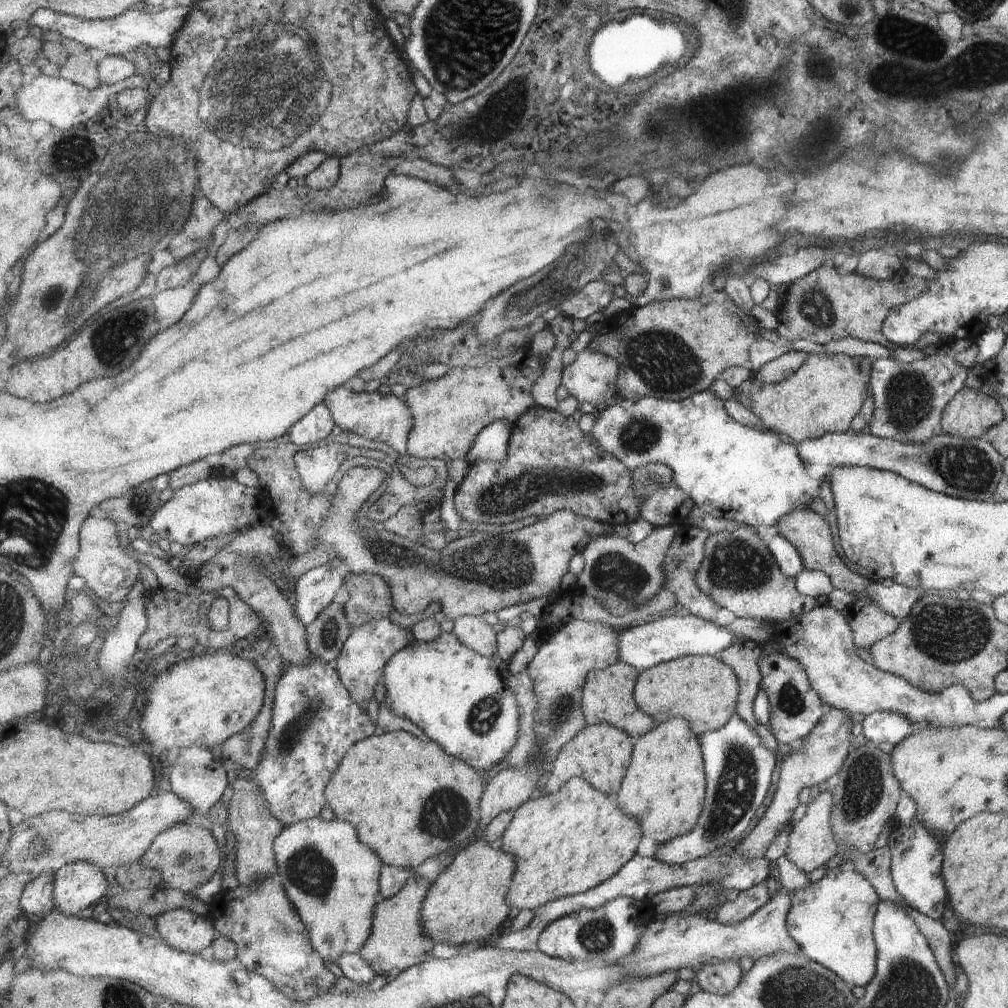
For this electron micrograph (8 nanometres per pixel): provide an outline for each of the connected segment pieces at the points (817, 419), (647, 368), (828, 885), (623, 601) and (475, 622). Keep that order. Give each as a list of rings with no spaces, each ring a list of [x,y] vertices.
[[[809,354],[800,369],[787,380],[761,386],[752,376],[736,388],[734,399],[749,409],[764,429],[784,435],[794,444],[820,439],[829,433],[847,433],[869,392],[872,361],[868,357],[845,354]]]
[[[714,292],[712,296],[698,299],[670,298],[666,301],[653,301],[645,307],[630,308],[624,316],[616,318],[614,328],[610,332],[597,334],[591,343],[591,350],[612,356],[621,364],[621,375],[618,380],[618,394],[631,402],[638,403],[644,398],[655,397],[666,401],[684,401],[694,394],[708,391],[710,384],[718,374],[723,374],[731,367],[750,368],[750,348],[761,340],[761,328],[752,318],[738,316],[722,316],[730,314],[726,310],[738,310],[738,306],[724,292]]]
[[[847,860],[836,863],[820,881],[808,889],[795,890],[786,927],[800,953],[822,964],[844,982],[865,988],[874,979],[877,947],[873,923],[879,904],[878,894]]]
[[[678,525],[656,527],[654,533],[645,542],[638,544],[632,544],[618,535],[604,536],[594,540],[584,553],[586,568],[579,576],[578,586],[603,603],[613,615],[625,615],[641,605],[644,607],[650,605],[667,588],[665,561],[680,532],[681,528]]]
[[[463,615],[454,621],[454,632],[462,643],[483,656],[498,656],[500,631],[496,627],[477,615]]]

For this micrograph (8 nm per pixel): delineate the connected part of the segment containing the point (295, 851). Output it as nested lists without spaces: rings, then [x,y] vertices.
[[[311,819],[286,827],[277,839],[278,880],[309,929],[316,951],[326,960],[338,964],[349,953],[360,953],[373,936],[377,907],[382,899],[381,879],[385,860],[372,847],[362,843],[357,828],[344,820]]]

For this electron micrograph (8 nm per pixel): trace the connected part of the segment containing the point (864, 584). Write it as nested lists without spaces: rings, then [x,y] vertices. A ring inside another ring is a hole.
[[[810,508],[800,511],[794,510],[786,517],[783,517],[776,527],[779,529],[780,534],[793,545],[793,548],[796,548],[802,558],[805,570],[825,573],[826,577],[831,581],[833,589],[850,595],[862,595],[867,590],[870,580],[856,574],[856,572],[852,572],[836,553],[831,527],[826,518]]]

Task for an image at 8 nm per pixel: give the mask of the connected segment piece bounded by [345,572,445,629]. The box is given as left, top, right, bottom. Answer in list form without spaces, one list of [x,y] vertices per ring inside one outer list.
[[[346,572],[346,587],[350,592],[351,598],[345,605],[345,612],[348,621],[354,628],[362,627],[363,625],[369,624],[377,619],[388,618],[394,623],[397,623],[400,627],[413,629],[420,622],[434,618],[438,612],[444,612],[445,609],[445,606],[442,603],[436,602],[425,612],[416,615],[403,614],[400,610],[397,610],[396,606],[394,606],[393,591],[388,588],[385,579],[371,573],[356,575],[351,572]]]

